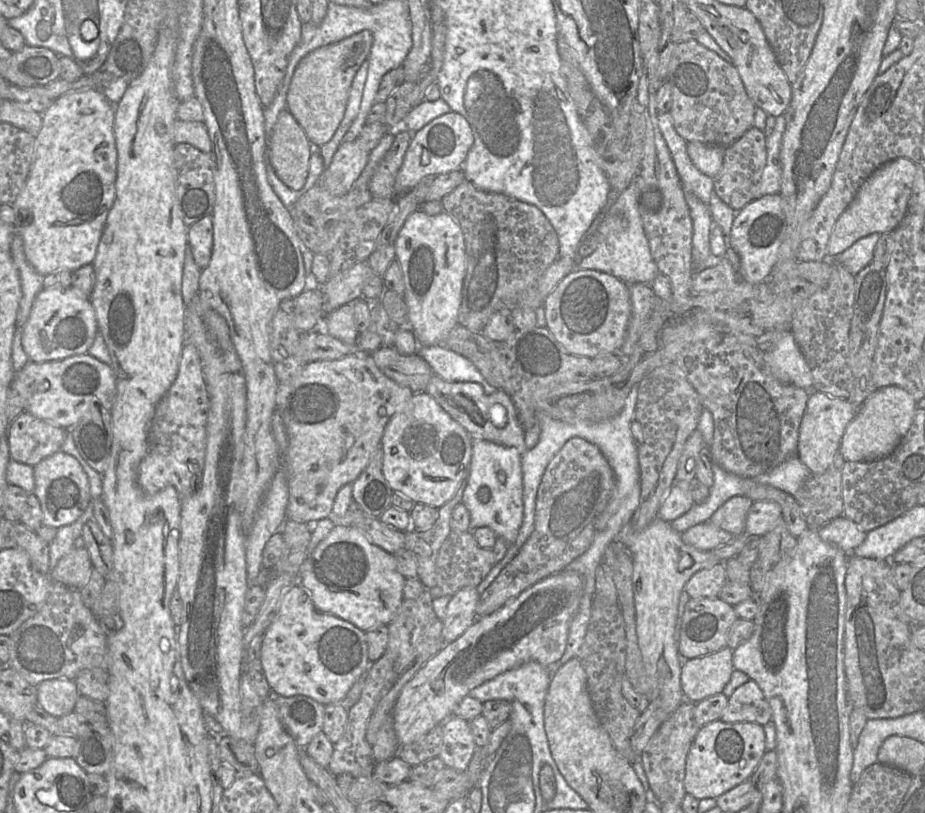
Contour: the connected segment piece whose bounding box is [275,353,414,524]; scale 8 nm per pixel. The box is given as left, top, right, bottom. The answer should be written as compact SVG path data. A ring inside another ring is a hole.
M371 353L309 362L288 381L279 382L275 411L281 414L288 436L287 519L314 524L330 517L340 488L365 470L381 446L387 423L413 394L383 374Z

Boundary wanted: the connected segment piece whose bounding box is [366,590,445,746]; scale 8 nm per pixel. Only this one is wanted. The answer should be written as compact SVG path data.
M425 590L416 599L403 599L395 616L388 624L386 655L393 663L393 672L387 676L387 685L382 688L378 695L377 703L367 726L366 740L371 746L376 741L377 732L383 719L387 714L392 713L403 686L445 645L442 637L443 621L436 616L433 610L433 599L429 590Z

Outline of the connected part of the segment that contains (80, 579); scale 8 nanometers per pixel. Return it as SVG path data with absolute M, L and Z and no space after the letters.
M85 547L74 548L63 556L50 572L53 582L80 590L89 581L93 570L90 554Z

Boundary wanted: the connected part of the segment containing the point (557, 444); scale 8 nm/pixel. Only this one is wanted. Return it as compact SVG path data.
M563 428L563 429L553 429L547 431L543 436L539 438L538 443L530 450L526 450L526 453L522 455L522 474L523 474L523 503L524 503L524 515L523 521L519 528L518 536L515 542L509 545L507 552L503 559L497 562L485 579L477 586L477 591L481 595L497 578L503 568L514 558L517 554L519 548L523 545L523 543L528 539L531 533L534 530L534 522L535 522L535 506L536 506L536 495L538 486L541 482L542 476L545 472L546 467L556 455L556 453L563 447L563 445L573 437L582 438L583 435L572 435L572 433L577 432L575 428Z

